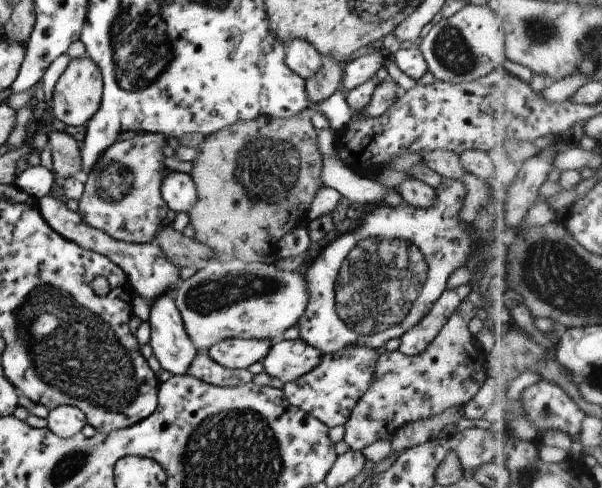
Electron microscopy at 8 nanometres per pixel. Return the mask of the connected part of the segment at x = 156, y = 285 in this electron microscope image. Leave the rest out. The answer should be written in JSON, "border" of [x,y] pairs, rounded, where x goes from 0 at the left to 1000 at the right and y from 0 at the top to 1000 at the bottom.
{"border":[[[83,400],[66,404],[61,424],[71,453],[105,490],[120,494],[130,504],[140,506],[143,512],[173,523],[178,531],[184,533],[184,539],[198,547],[213,576],[211,586],[221,602],[238,609],[248,629],[257,609],[266,600],[271,600],[274,594],[284,596],[284,592],[294,592],[294,584],[299,580],[297,553],[292,553],[277,535],[277,529],[262,508],[256,490],[254,496],[244,498],[211,498],[188,490],[176,477],[145,461],[131,445],[130,434],[115,430],[108,422],[108,414],[101,414],[98,408],[88,406]]]}

